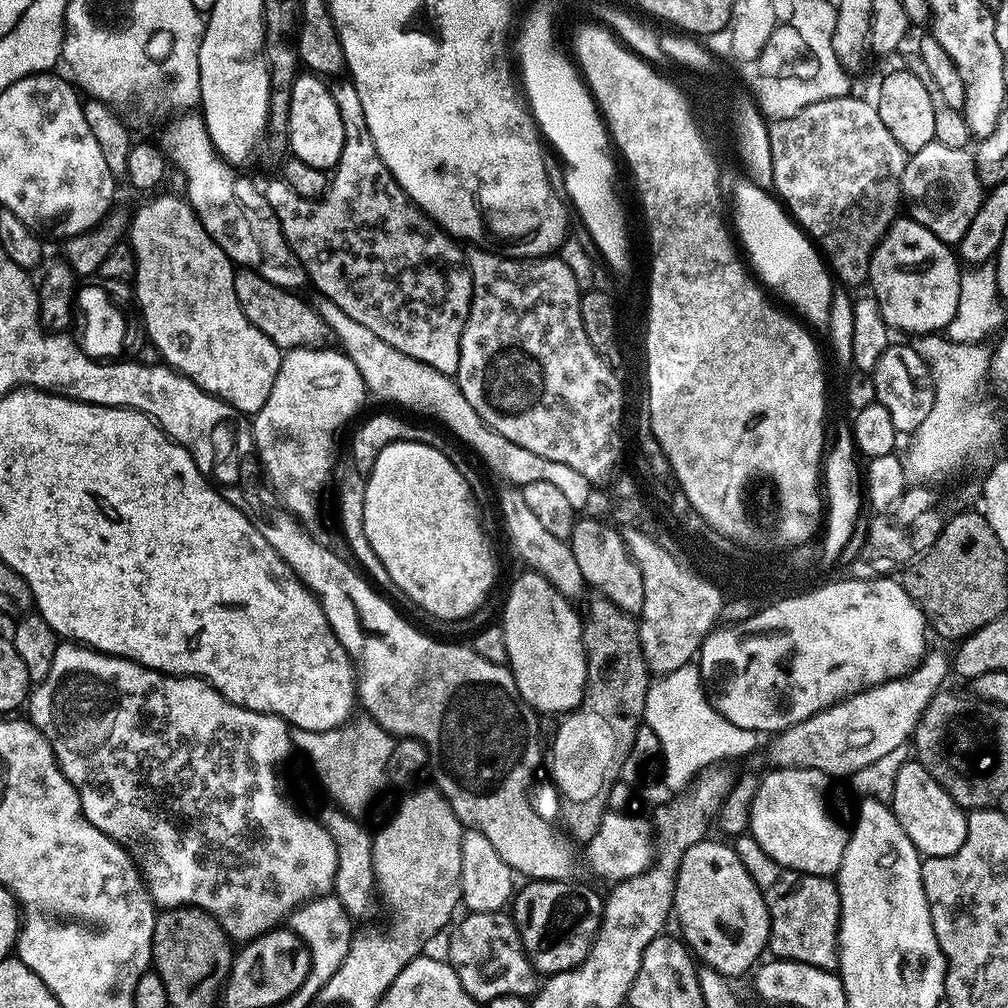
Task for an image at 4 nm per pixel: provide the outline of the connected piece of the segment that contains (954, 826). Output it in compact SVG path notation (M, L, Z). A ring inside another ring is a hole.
M909 758L901 768L895 769L890 807L910 842L914 842L917 852L925 857L949 856L966 842L968 818L965 809L957 806L954 798L946 794L941 784L934 782L931 774L915 758Z

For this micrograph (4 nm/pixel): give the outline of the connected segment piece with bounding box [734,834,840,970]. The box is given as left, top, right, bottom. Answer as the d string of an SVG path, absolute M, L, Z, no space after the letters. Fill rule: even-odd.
M750 834L735 837L734 847L742 866L754 878L764 896L770 918L768 948L773 957L809 964L815 968L835 969L840 939L840 890L835 879L811 876L783 868Z

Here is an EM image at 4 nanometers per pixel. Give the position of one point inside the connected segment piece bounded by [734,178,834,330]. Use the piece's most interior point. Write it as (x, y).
(781, 252)

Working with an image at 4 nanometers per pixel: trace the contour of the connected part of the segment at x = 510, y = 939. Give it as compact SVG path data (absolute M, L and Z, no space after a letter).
M504 910L468 912L465 917L456 929L451 929L446 955L447 963L458 974L458 982L462 982L462 990L477 1002L487 1002L499 996L531 997L538 988L538 973L524 950L516 921Z

